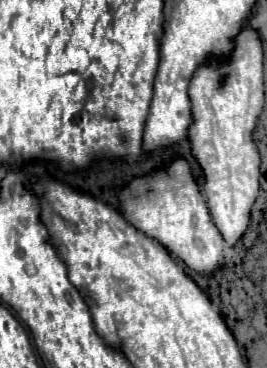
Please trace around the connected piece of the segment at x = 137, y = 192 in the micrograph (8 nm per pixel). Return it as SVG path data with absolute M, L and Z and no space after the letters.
M177 158L169 164L165 170L157 170L147 178L137 178L129 186L121 190L121 208L123 216L141 232L145 232L149 238L155 238L159 244L169 248L173 254L177 254L191 270L197 270L201 274L213 274L217 264L223 260L223 240L219 236L219 230L211 224L209 210L205 204L205 198L199 192L197 182L191 176L191 168L183 158Z

